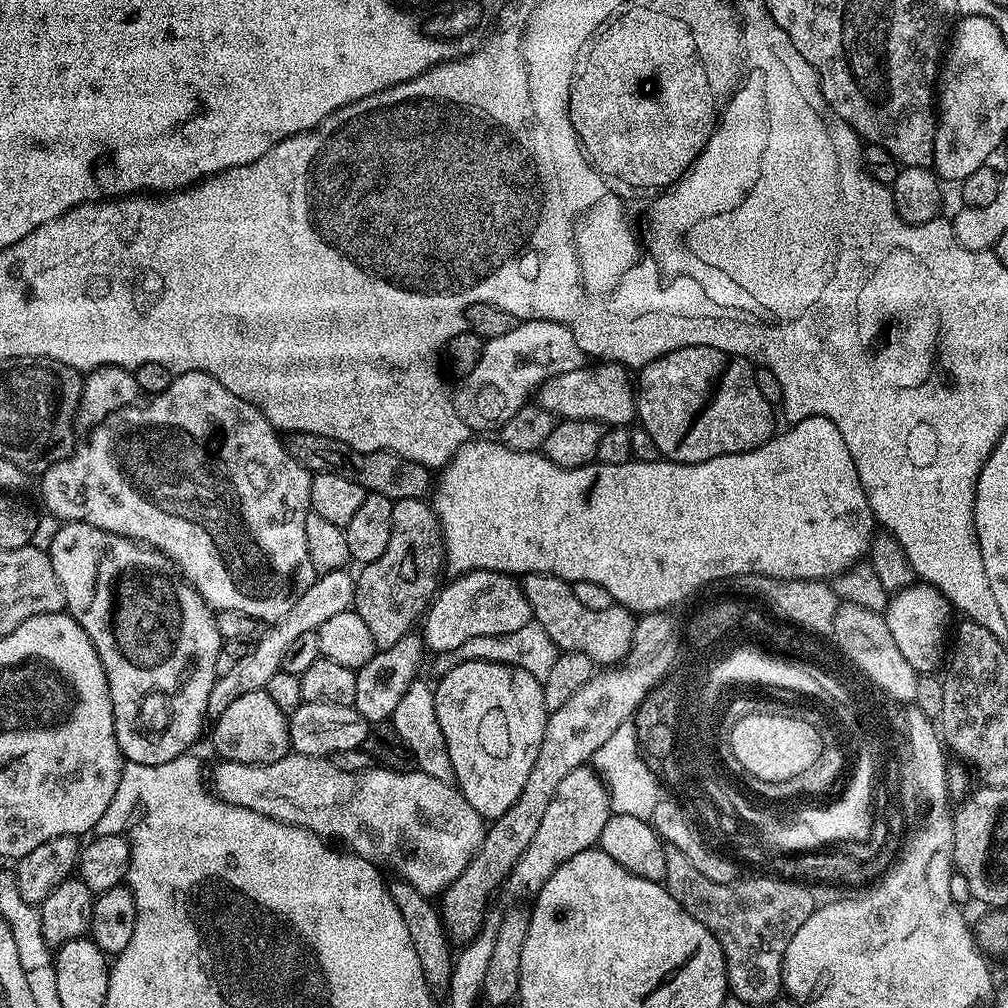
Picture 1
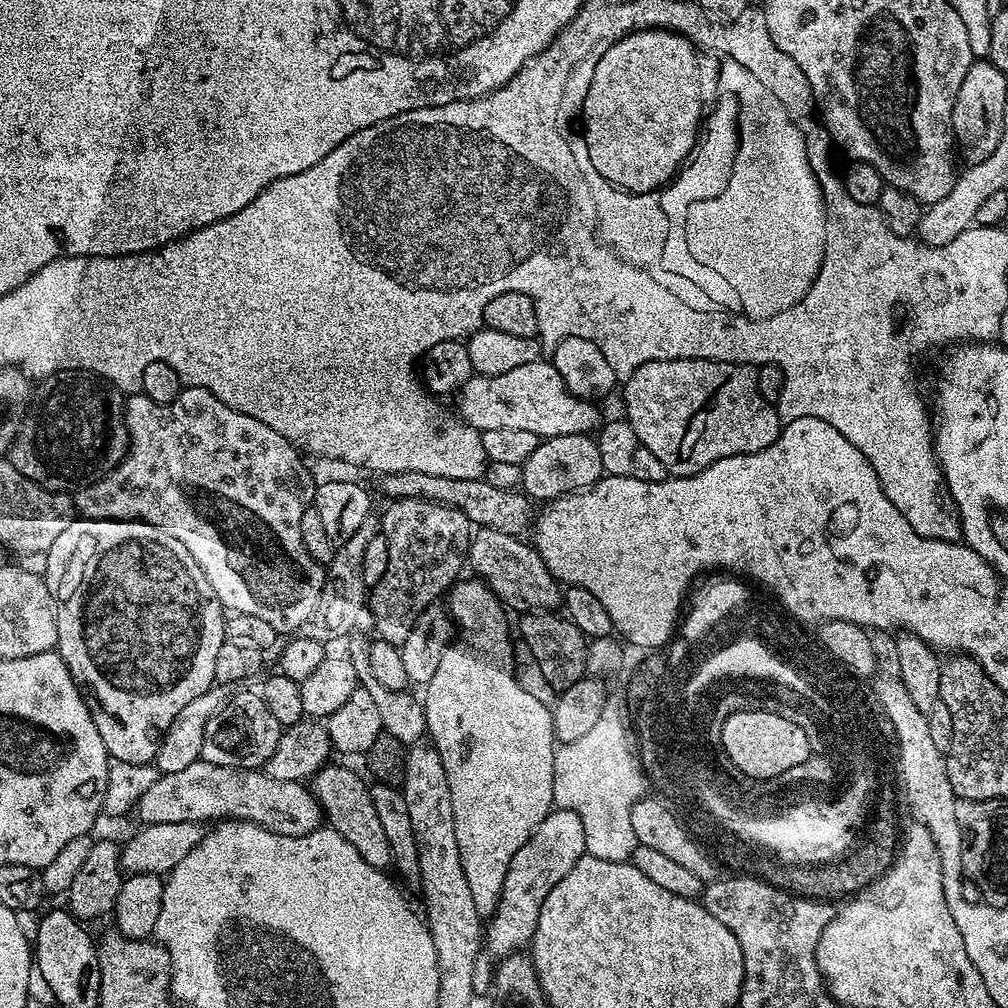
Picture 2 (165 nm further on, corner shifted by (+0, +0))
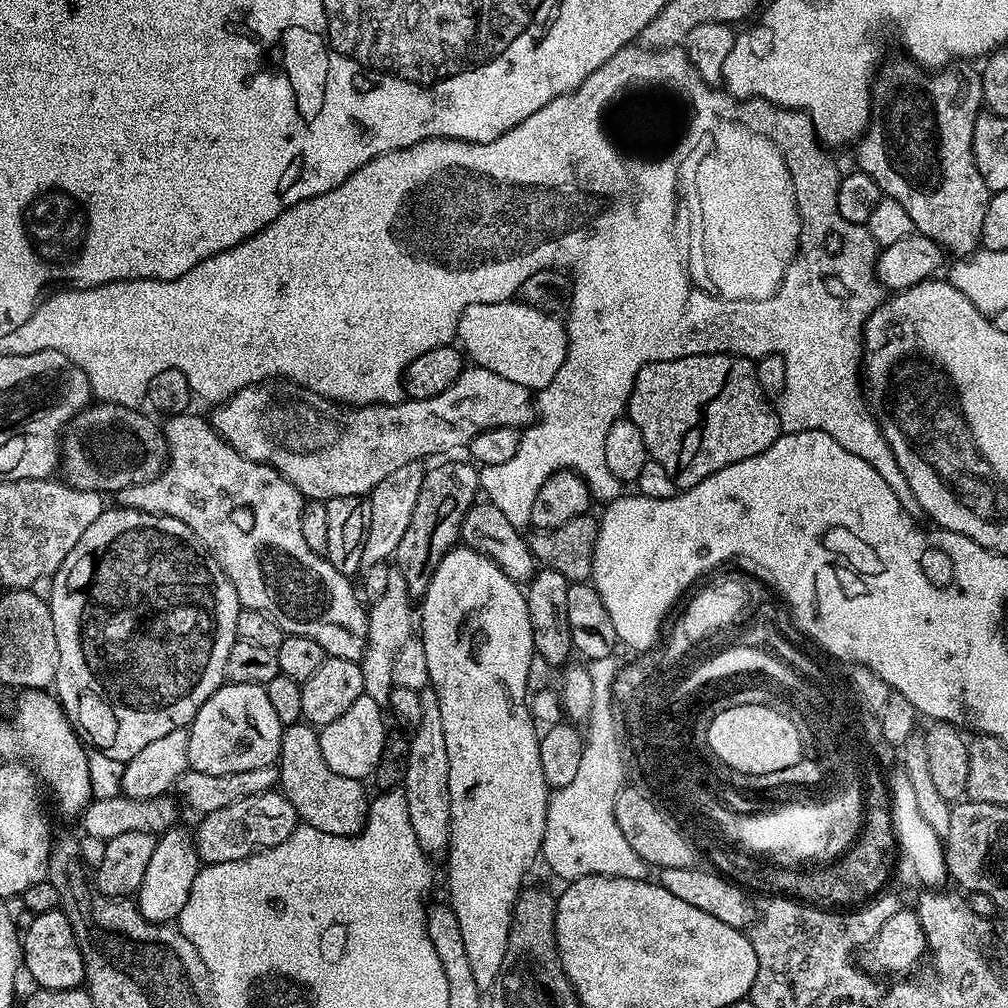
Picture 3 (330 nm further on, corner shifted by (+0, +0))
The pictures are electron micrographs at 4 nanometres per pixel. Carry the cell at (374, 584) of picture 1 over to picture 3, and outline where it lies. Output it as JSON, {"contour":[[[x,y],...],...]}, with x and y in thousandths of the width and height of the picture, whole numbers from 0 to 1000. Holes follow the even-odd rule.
{"contour":[[[444,456],[434,464],[426,463],[419,474],[419,486],[415,486],[415,498],[411,498],[407,522],[403,522],[403,530],[399,530],[399,538],[395,538],[391,553],[392,563],[399,569],[405,589],[410,593],[420,592],[435,558],[438,558],[445,544],[456,536],[460,511],[473,495],[476,470],[471,459],[463,459]]]}

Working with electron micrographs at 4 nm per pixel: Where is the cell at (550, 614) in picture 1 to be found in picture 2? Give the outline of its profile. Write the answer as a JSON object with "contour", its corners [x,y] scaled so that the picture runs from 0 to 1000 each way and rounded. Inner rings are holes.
{"contour":[[[473,523],[469,527],[467,536],[464,537],[463,559],[469,563],[471,570],[484,580],[484,584],[493,591],[501,604],[512,606],[512,609],[521,607],[539,607],[541,605],[552,605],[558,599],[558,583],[548,566],[542,562],[542,558],[532,549],[527,539],[519,540],[521,537],[515,532],[498,530],[498,526],[489,524]]]}

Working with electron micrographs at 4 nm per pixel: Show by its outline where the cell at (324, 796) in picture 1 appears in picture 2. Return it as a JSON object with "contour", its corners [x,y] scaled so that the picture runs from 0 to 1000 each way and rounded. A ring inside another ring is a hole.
{"contour":[[[193,754],[181,764],[156,769],[153,780],[141,788],[133,803],[140,818],[165,815],[217,814],[221,812],[249,813],[269,825],[285,829],[308,827],[318,820],[317,798],[305,777],[293,774],[280,776],[268,772],[260,764],[214,760],[212,756]]]}

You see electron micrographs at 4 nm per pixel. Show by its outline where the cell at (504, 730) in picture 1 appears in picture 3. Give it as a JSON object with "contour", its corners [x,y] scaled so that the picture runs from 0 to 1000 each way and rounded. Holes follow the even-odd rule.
{"contour":[[[449,542],[438,554],[438,558],[435,558],[435,562],[427,573],[427,581],[421,586],[416,599],[415,633],[421,638],[423,645],[423,661],[427,681],[435,688],[435,700],[438,704],[438,724],[442,727],[442,752],[446,752],[446,831],[442,842],[442,850],[444,849],[444,890],[442,893],[454,911],[454,919],[458,923],[458,935],[462,938],[463,948],[466,949],[470,970],[474,973],[477,982],[486,982],[494,970],[494,962],[498,962],[498,950],[502,946],[502,935],[506,931],[508,904],[512,894],[516,891],[516,882],[522,877],[520,868],[523,867],[528,852],[531,849],[533,852],[540,840],[542,804],[546,793],[546,783],[538,768],[534,718],[528,713],[525,702],[526,688],[523,683],[523,670],[526,666],[530,644],[524,593],[518,586],[517,580],[505,573],[486,554],[459,542]]]}

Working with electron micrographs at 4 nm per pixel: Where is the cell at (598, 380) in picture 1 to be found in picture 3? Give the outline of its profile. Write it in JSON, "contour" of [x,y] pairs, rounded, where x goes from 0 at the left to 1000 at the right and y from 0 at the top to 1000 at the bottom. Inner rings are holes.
{"contour":[[[471,363],[461,364],[456,370],[456,374],[446,382],[442,387],[438,387],[438,391],[435,391],[431,395],[419,395],[418,397],[398,396],[396,401],[362,401],[360,403],[338,403],[332,401],[329,397],[324,397],[321,393],[312,391],[308,386],[302,385],[299,381],[292,381],[289,377],[280,377],[271,375],[269,377],[261,377],[258,381],[249,381],[240,387],[236,387],[236,391],[232,391],[227,395],[209,406],[208,420],[213,425],[214,430],[221,435],[228,443],[236,445],[244,454],[248,454],[257,460],[269,460],[271,464],[275,464],[287,478],[292,481],[306,496],[327,497],[333,492],[355,492],[364,493],[371,486],[371,482],[375,482],[375,478],[379,478],[379,474],[383,474],[383,470],[391,470],[391,466],[395,466],[395,462],[403,462],[408,456],[420,457],[421,452],[433,452],[436,448],[444,448],[447,444],[459,445],[472,432],[483,425],[493,425],[494,423],[502,423],[503,425],[519,426],[525,420],[524,405],[526,409],[526,397],[524,401],[525,386],[514,383],[514,379],[506,379],[506,375],[498,375],[498,371],[490,371],[490,367],[482,367]]]}

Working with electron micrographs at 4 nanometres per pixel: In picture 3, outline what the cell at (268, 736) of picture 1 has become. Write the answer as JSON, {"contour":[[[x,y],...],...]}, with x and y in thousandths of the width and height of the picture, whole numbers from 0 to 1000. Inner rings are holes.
{"contour":[[[225,677],[219,679],[207,694],[202,697],[196,704],[196,708],[190,713],[187,722],[187,761],[189,765],[199,766],[200,768],[236,768],[240,764],[256,764],[256,760],[268,760],[274,758],[278,752],[278,737],[280,736],[280,728],[283,719],[276,716],[276,708],[272,708],[272,704],[268,700],[268,692],[264,688],[262,680],[260,679],[227,679]]]}

